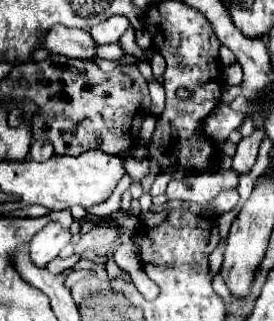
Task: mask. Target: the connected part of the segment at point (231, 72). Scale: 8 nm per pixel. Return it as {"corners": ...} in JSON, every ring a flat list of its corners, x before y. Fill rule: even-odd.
{"corners":[[231,65,225,69,225,83,227,85,239,85,241,77,243,77,243,71,239,65]]}

